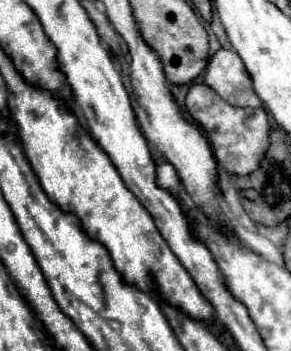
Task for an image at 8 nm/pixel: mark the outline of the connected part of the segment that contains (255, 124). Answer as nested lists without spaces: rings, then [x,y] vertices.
[[[193,85],[185,99],[187,111],[195,119],[195,123],[205,131],[207,139],[211,139],[211,147],[215,153],[217,163],[235,175],[249,175],[259,167],[263,161],[263,155],[269,147],[269,119],[263,109],[241,109],[233,107],[227,101],[223,101],[209,85]]]

